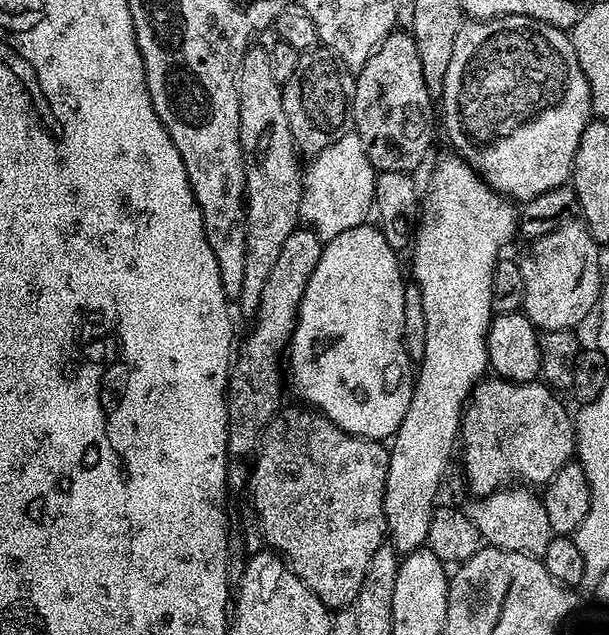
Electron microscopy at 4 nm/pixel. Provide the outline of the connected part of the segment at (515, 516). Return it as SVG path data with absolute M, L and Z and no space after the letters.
M504 487L491 493L489 497L473 500L473 505L467 506L468 517L474 523L474 527L478 527L481 538L491 548L543 558L554 534L550 527L550 519L546 519L543 500L531 492L535 493L528 487Z

